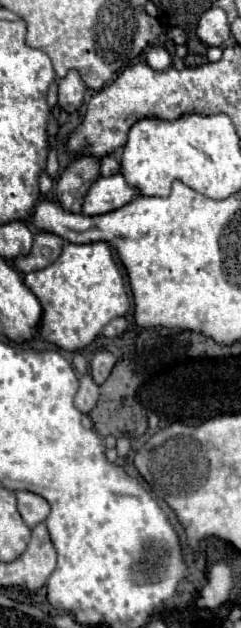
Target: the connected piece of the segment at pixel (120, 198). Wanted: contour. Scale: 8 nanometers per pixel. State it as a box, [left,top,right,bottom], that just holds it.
[81,173,137,217]

